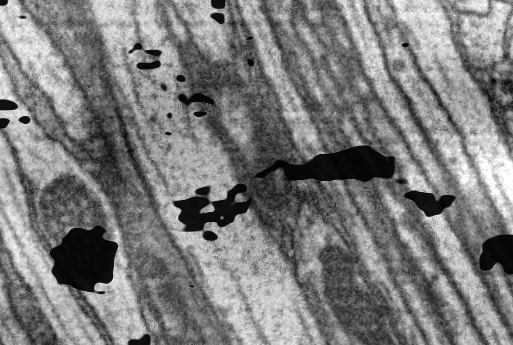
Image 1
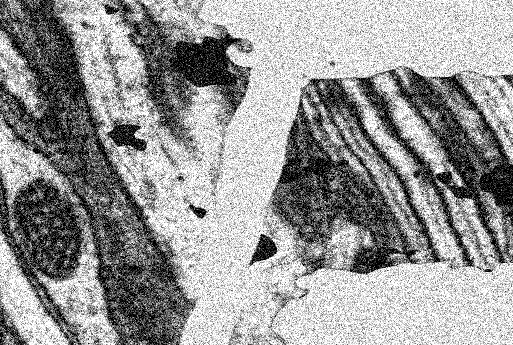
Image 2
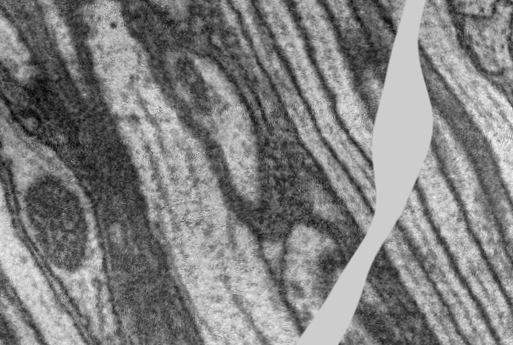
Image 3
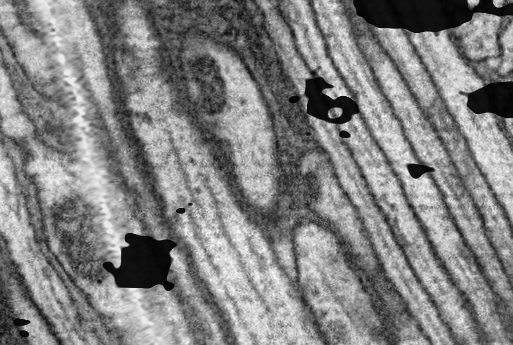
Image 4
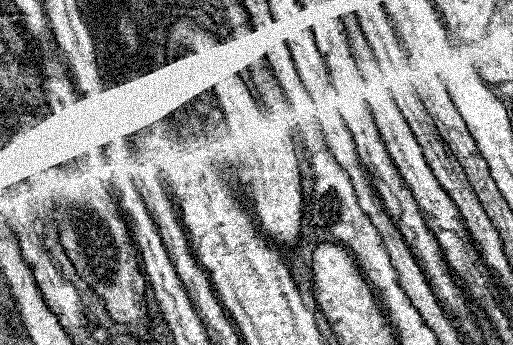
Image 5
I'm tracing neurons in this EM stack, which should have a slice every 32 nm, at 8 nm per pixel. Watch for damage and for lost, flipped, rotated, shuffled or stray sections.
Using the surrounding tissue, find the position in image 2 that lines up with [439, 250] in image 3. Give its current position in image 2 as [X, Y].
[454, 245]

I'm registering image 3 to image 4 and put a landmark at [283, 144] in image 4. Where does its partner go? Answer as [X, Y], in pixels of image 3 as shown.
[269, 148]

